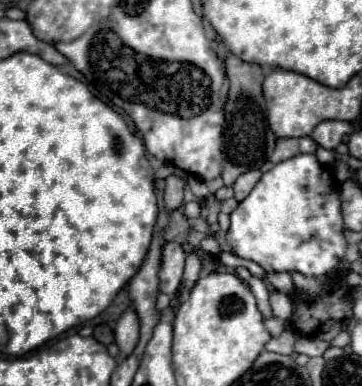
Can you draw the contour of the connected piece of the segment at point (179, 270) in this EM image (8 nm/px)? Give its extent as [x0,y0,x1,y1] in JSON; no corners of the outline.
[158,242,186,296]

